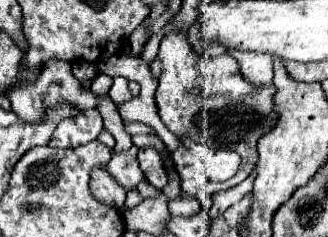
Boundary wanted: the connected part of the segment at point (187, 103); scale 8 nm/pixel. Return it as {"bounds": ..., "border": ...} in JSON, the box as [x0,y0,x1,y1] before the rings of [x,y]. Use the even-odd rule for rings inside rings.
{"bounds":[155,30,275,210],"border":[[[187,30],[165,34],[157,56],[163,58],[163,74],[159,76],[155,102],[163,124],[175,134],[187,134],[189,138],[211,144],[213,148],[237,148],[241,154],[243,162],[239,166],[239,172],[227,182],[211,182],[205,174],[195,172],[195,162],[185,160],[185,146],[181,146],[173,154],[181,178],[181,192],[197,198],[201,208],[209,210],[215,192],[239,184],[253,170],[257,156],[257,140],[271,128],[271,98],[275,94],[275,88],[273,84],[255,88],[245,82],[239,72],[239,64],[229,54],[207,58],[205,62],[205,56],[199,56],[187,42]],[[191,88],[203,90],[203,98],[187,98],[187,90]]]}

